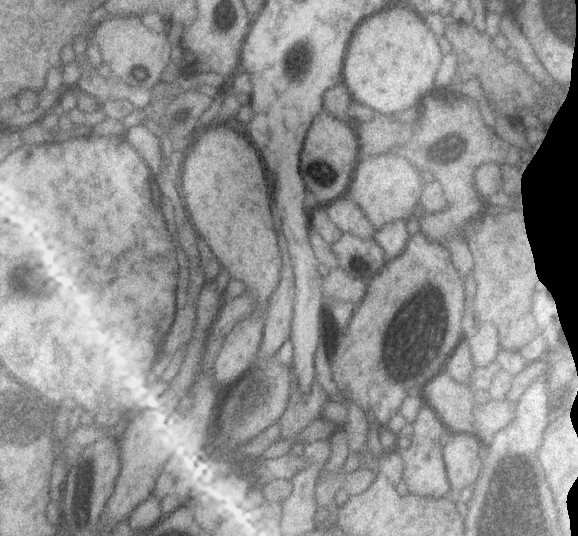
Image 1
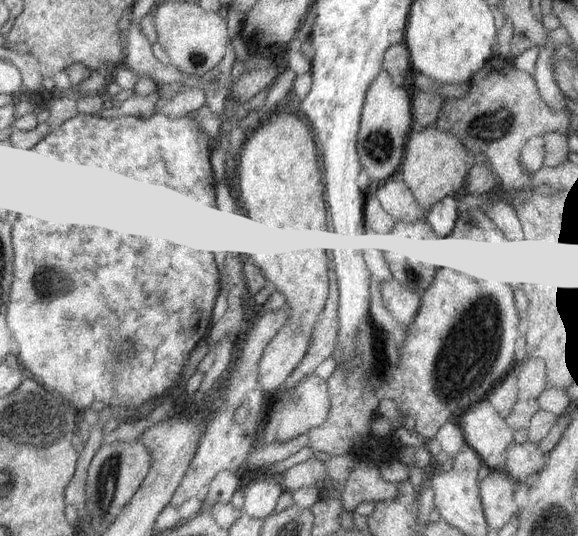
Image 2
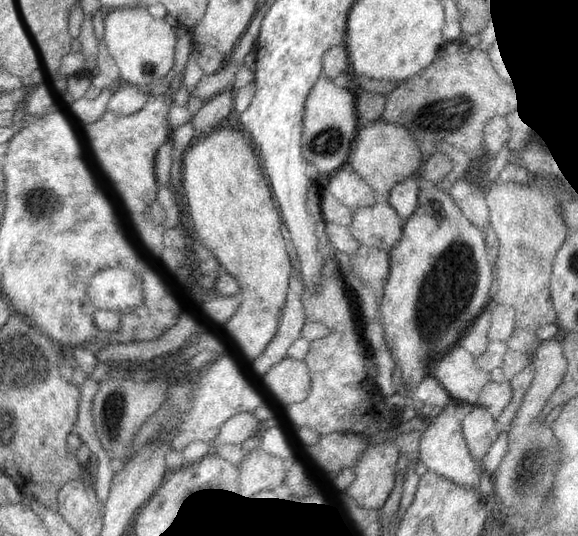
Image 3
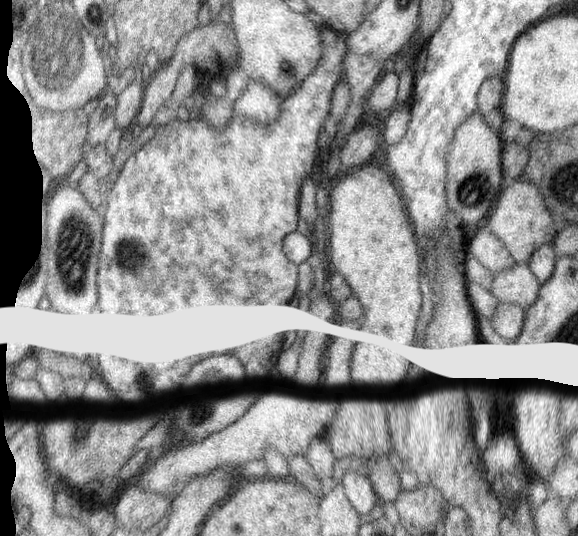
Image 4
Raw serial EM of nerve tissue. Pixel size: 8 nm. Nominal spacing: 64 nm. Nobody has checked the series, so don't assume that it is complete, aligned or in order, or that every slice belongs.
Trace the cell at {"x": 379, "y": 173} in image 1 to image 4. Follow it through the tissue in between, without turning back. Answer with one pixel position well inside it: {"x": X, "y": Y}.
{"x": 520, "y": 219}

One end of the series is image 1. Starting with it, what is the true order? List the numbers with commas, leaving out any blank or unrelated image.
1, 2, 3, 4

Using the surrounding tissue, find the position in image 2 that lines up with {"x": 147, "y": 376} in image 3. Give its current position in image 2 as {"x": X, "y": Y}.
{"x": 149, "y": 430}

